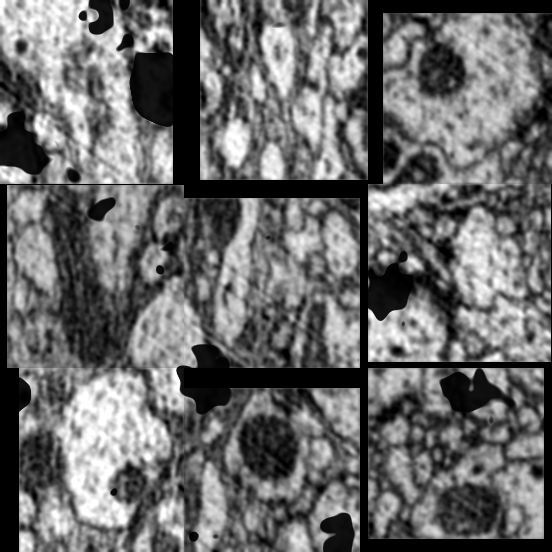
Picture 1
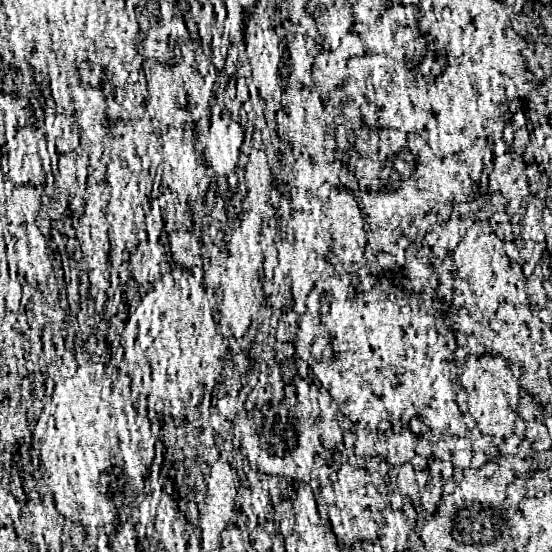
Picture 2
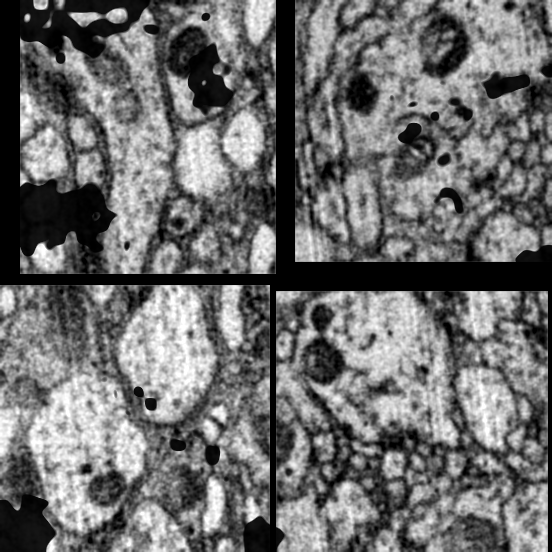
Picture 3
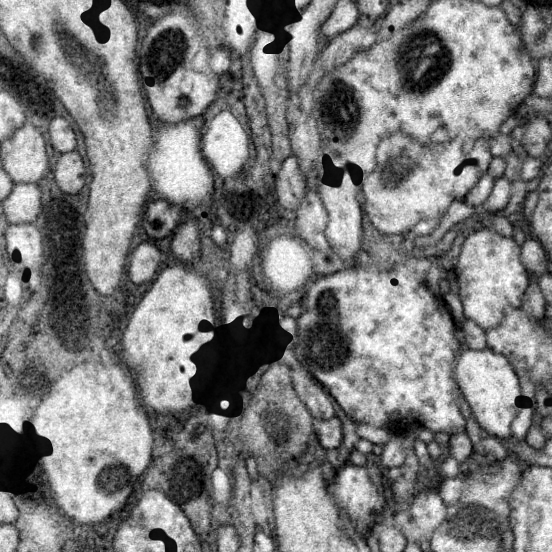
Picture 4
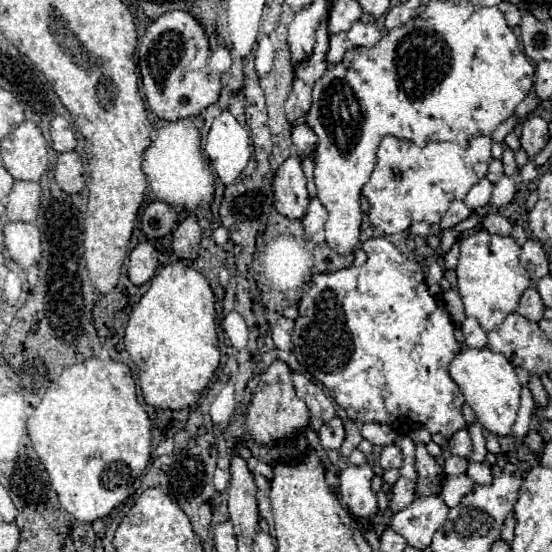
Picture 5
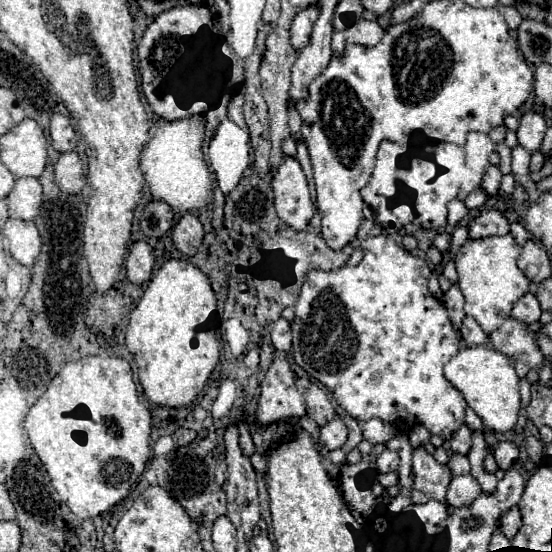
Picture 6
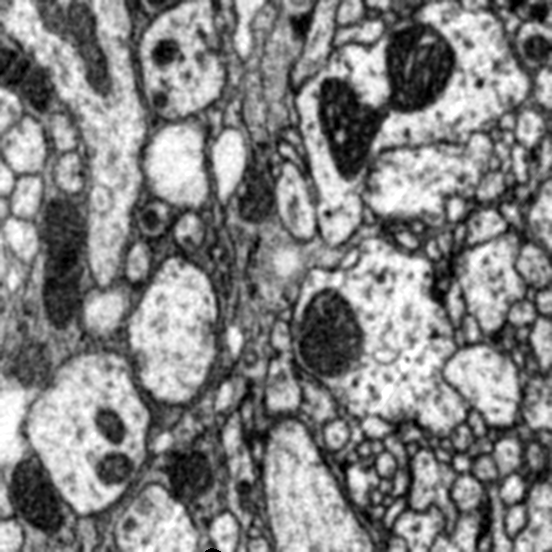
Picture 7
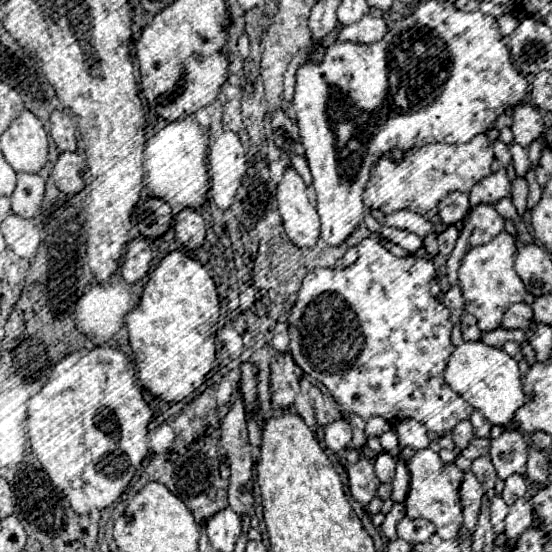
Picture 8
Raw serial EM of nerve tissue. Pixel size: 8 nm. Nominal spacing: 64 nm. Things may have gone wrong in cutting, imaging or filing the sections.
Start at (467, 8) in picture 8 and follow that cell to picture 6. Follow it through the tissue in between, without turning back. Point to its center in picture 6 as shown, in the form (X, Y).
(476, 0)

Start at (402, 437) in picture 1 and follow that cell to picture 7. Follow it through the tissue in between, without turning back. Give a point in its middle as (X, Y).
(387, 466)

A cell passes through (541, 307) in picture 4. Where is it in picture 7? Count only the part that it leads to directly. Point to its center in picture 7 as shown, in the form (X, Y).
(523, 314)

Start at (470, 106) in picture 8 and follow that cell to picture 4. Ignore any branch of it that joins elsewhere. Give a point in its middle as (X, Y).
(481, 73)

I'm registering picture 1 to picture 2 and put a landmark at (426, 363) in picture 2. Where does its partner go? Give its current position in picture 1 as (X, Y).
(424, 357)

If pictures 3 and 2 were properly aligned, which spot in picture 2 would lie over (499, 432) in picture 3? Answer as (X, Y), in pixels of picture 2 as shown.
(503, 418)

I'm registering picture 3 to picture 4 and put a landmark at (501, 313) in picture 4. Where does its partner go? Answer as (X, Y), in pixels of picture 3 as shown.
(497, 327)

